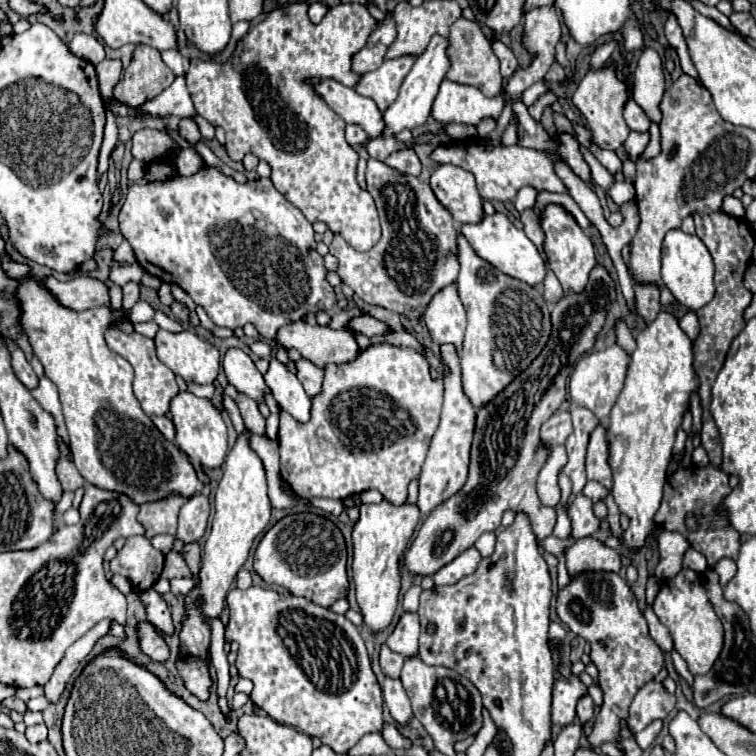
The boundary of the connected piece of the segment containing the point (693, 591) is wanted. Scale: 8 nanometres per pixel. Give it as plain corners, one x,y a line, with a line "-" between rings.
682,568
682,572
678,572
678,576
664,580
660,584
660,592
656,594
652,606
654,606
654,612
660,618
660,622
670,630
674,648
686,660
688,670
694,676
702,676
702,674
710,672
716,658
720,656
724,632
722,632
722,622
718,620
712,604
710,604
710,596
706,596
706,588
702,584
700,574
696,574
690,568

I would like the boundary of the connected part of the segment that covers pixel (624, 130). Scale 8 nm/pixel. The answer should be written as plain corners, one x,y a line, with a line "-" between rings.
614,62
598,68
598,70
590,70
582,78
582,82
578,84
578,88
572,96
572,102
582,112
582,116
588,120
590,132
592,132
594,142
598,146
618,150
624,144
626,136
630,134
630,128
624,122
622,110
626,106
626,100
630,100
630,96
632,96
632,88
616,76
616,64

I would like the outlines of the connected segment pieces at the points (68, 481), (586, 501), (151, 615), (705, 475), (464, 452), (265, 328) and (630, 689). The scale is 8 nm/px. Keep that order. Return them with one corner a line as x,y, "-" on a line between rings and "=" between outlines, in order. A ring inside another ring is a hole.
58,436
56,440
58,440
58,448
60,448
60,456
58,456
58,464
56,464
58,482
62,484
62,492
76,492
78,488
84,486
84,478
80,476
74,462
70,460
68,448
66,448
66,444
62,444
62,438
=
576,494
572,504
568,506
568,518
572,522
572,538
580,540
594,534
600,526
600,520
592,512
592,500
588,496
=
148,588
146,592
136,592
136,594
138,594
140,602
146,608
148,620
154,626
158,626
166,636
174,636
176,634
174,622
172,622
172,616
170,616
170,610
168,610
168,604
164,602
164,598
156,590
152,590
152,588
=
678,464
678,468
666,480
664,498
662,498
662,504
660,504
654,520
660,528
674,530
674,532
680,532
682,536
686,536
690,546
704,554
704,558
708,560
708,566
714,566
724,556
736,560
738,550
740,550
740,532
730,526
726,514
718,512
718,508
722,508
722,500
730,492
732,492
732,488
728,484
728,474
724,470
718,470
714,466
706,466
706,468
688,466
688,468
684,468
682,464
-
688,514
696,516
696,520
698,520
696,530
686,528
=
440,344
440,358
446,368
444,376
444,408
440,426
432,438
426,462
420,472
420,494
418,494
418,508
422,516
428,516
432,508
442,504
446,498
454,496
466,482
468,476
468,462
470,462
470,444
474,436
474,420
476,410
472,408
470,400
462,392
460,380
460,356
454,344
=
202,166
188,178
158,184
132,184
120,208
118,222
138,264
162,282
184,288
216,326
236,330
252,322
260,336
272,340
280,326
296,322
310,312
330,310
336,304
334,290
326,282
324,260
316,252
312,224
274,188
270,178
240,184
222,174
216,166
=
584,572
570,582
568,588
558,592
556,604
562,624
566,624
576,636
590,644
590,660
598,668
598,686
604,694
604,704
594,718
592,732
588,736
590,746
600,748
604,742
620,744
620,722
626,720
628,708
636,692
658,676
664,656
660,646
650,638
648,624
640,612
636,598
618,574
614,572
-
592,576
592,578
586,578
-
640,668
640,674
630,674

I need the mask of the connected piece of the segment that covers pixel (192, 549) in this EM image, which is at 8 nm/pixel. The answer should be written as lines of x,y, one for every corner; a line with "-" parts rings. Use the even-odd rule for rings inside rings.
194,542
194,544
184,544
184,550
182,550
182,556
192,572
192,580
194,584
198,584
198,572
200,572
200,544

